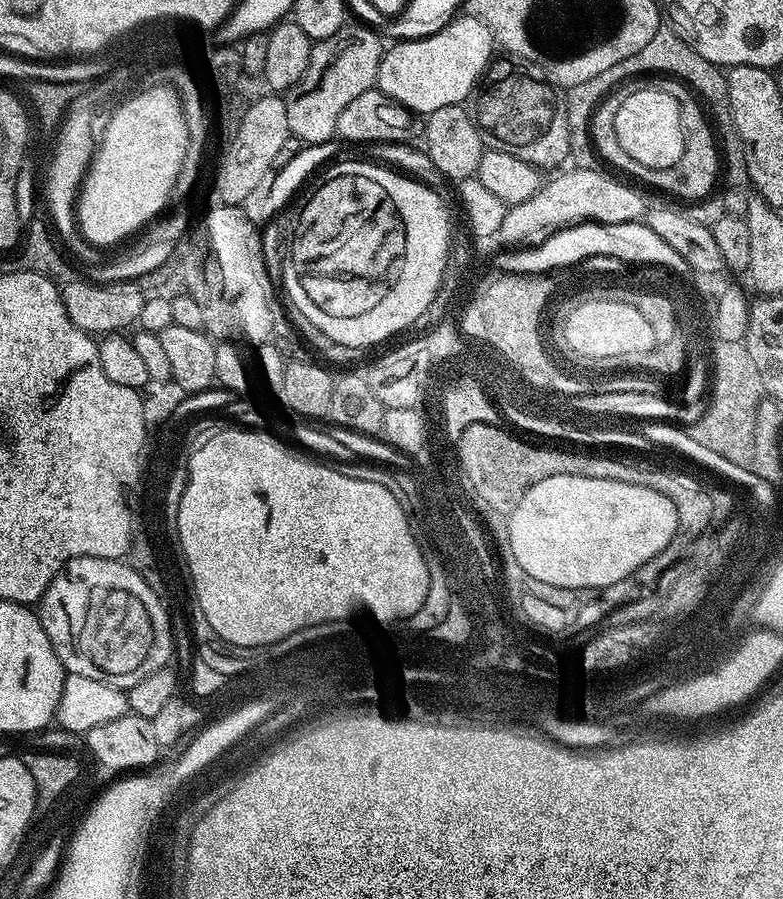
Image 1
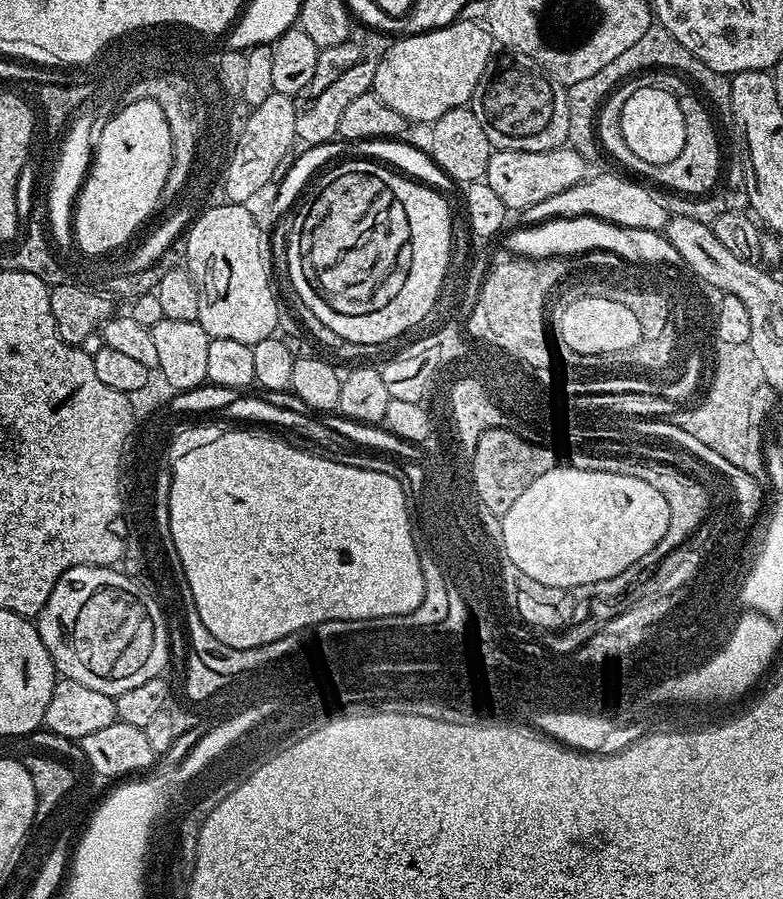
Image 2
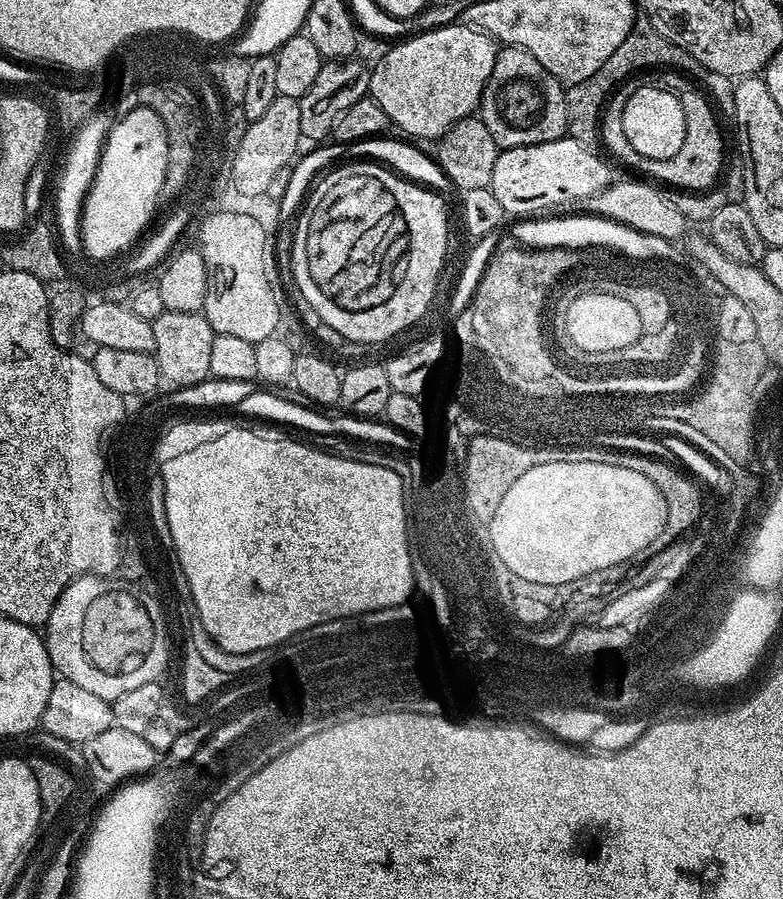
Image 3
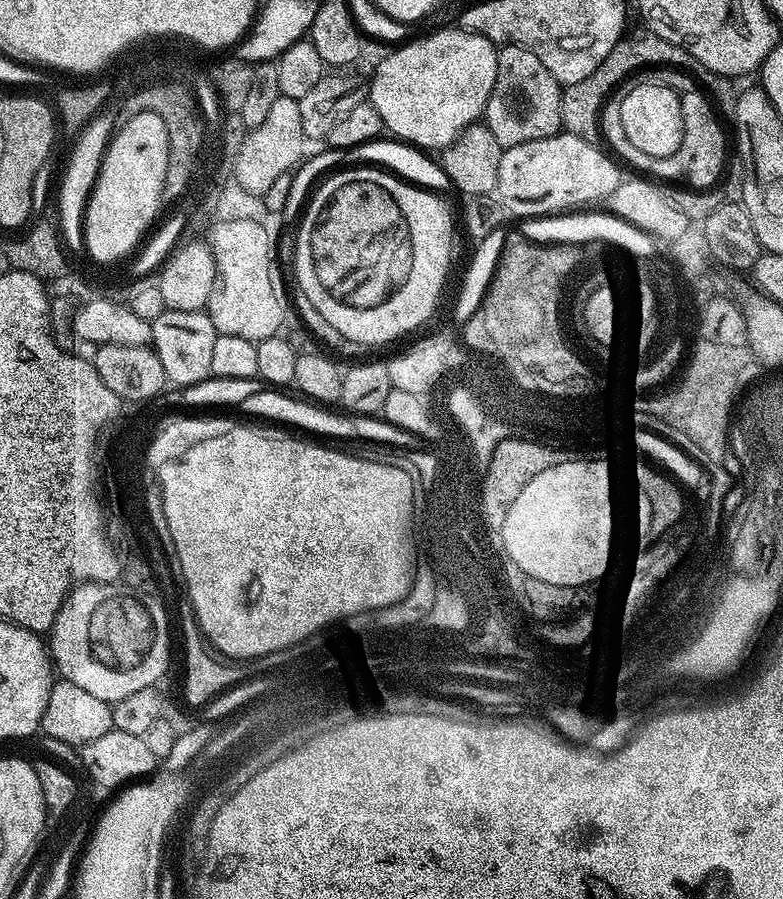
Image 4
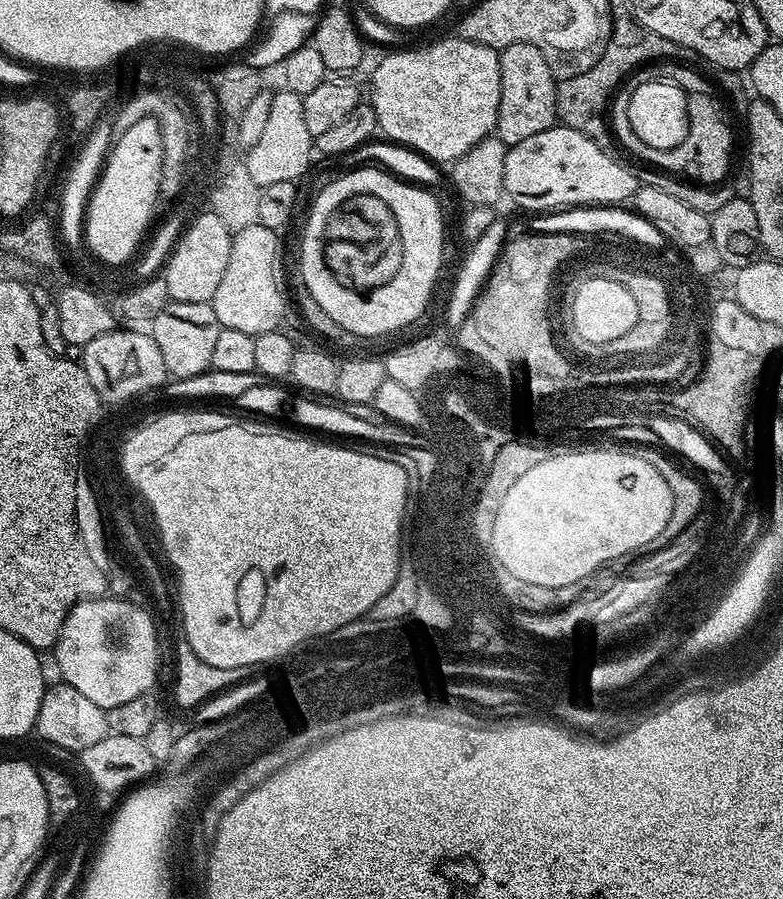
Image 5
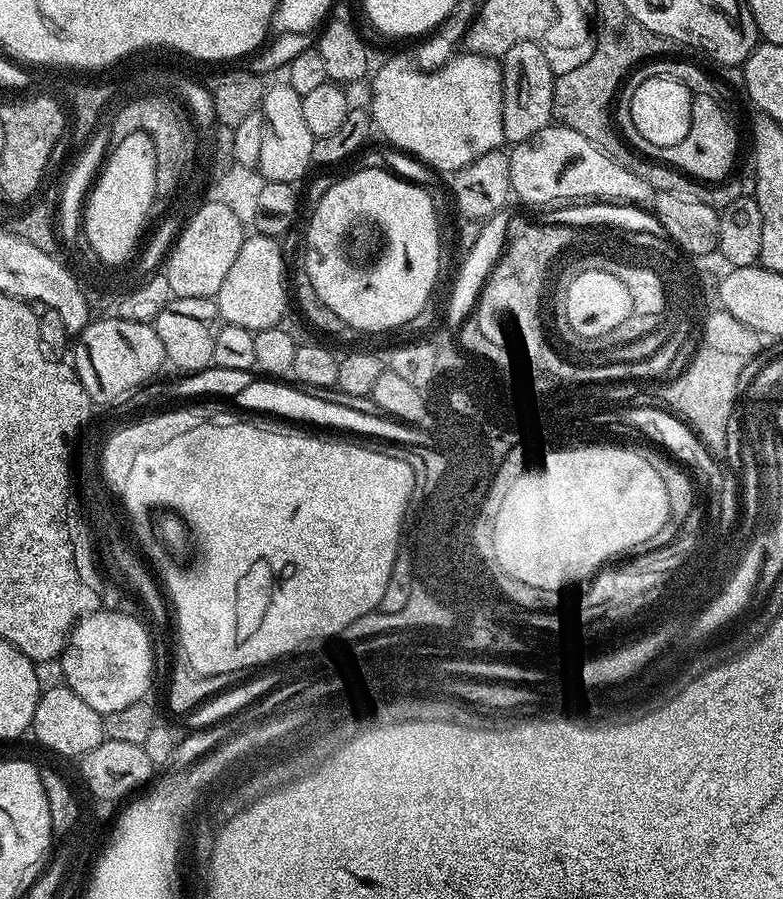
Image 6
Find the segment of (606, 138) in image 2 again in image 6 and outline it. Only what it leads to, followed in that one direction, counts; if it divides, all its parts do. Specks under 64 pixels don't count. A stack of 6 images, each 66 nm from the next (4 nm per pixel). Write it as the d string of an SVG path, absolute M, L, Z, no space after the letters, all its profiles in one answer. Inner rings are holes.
M693 95L690 131L686 133L686 138L682 138L682 142L665 148L654 146L654 142L646 142L646 138L642 138L642 134L638 134L638 129L634 124L628 124L628 120L624 120L624 104L614 104L614 123L621 140L641 157L647 158L657 165L668 165L695 181L724 180L731 174L732 167L734 167L733 172L737 167L736 155L740 152L740 136L736 133L736 128L732 125L727 110L718 101L716 96Z

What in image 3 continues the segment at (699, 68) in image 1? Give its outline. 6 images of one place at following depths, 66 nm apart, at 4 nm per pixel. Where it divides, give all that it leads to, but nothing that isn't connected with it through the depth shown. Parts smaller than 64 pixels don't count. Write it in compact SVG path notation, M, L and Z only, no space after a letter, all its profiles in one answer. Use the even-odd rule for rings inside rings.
M634 30L626 38L626 42L622 42L622 46L618 46L618 50L614 50L614 54L610 54L610 58L606 58L606 62L602 62L602 66L598 66L598 70L594 70L594 74L590 74L590 78L571 85L565 91L564 101L568 115L567 135L583 144L595 145L600 135L602 109L605 107L609 96L629 78L645 70L653 69L675 69L679 73L687 74L711 97L714 104L724 104L724 108L728 108L728 112L734 112L736 85L733 77L714 74L714 70L699 64L691 54L682 50L682 46L674 46L674 42L662 38L657 32Z

